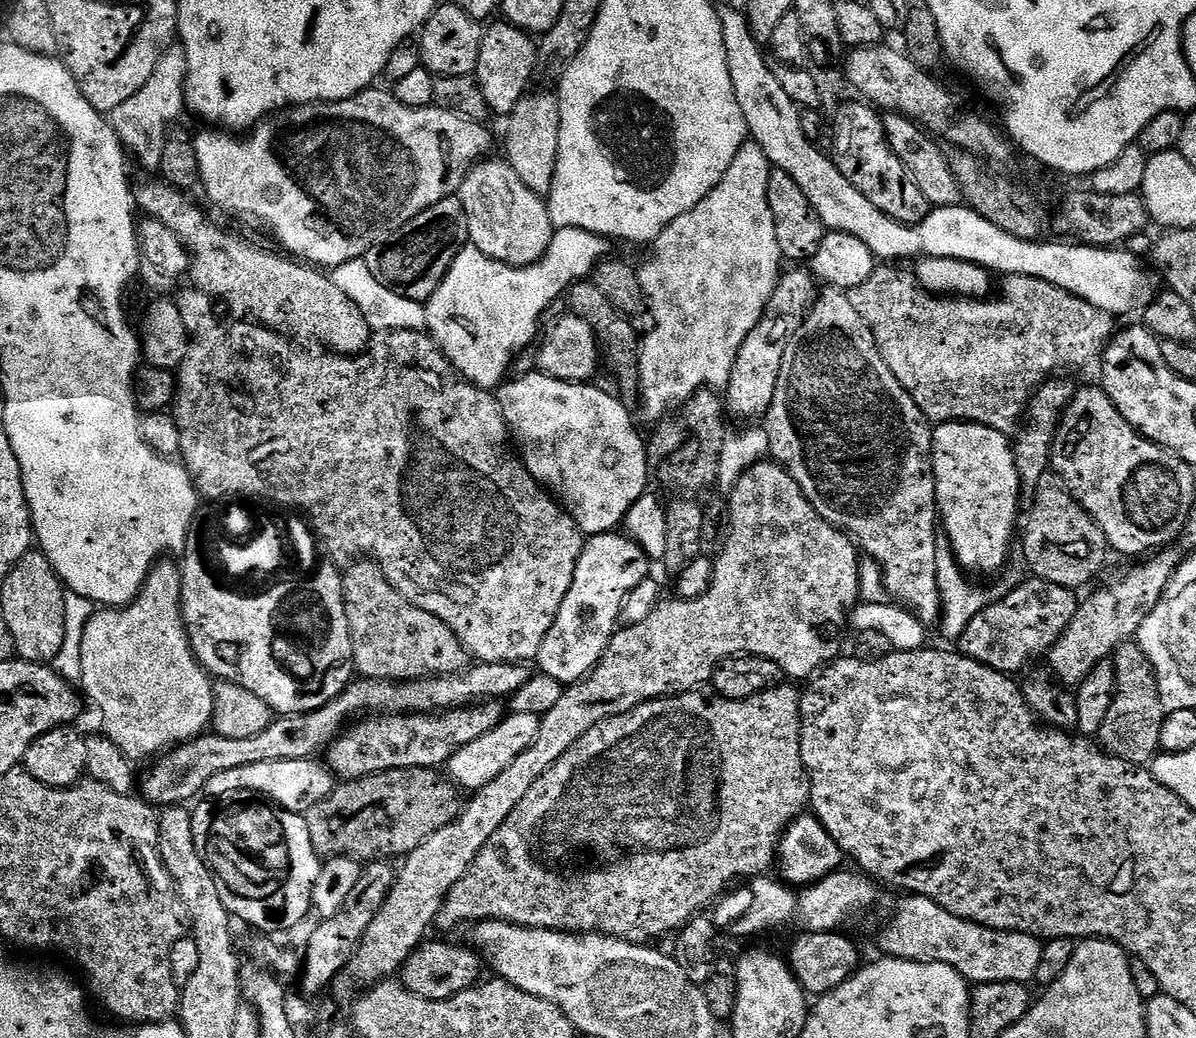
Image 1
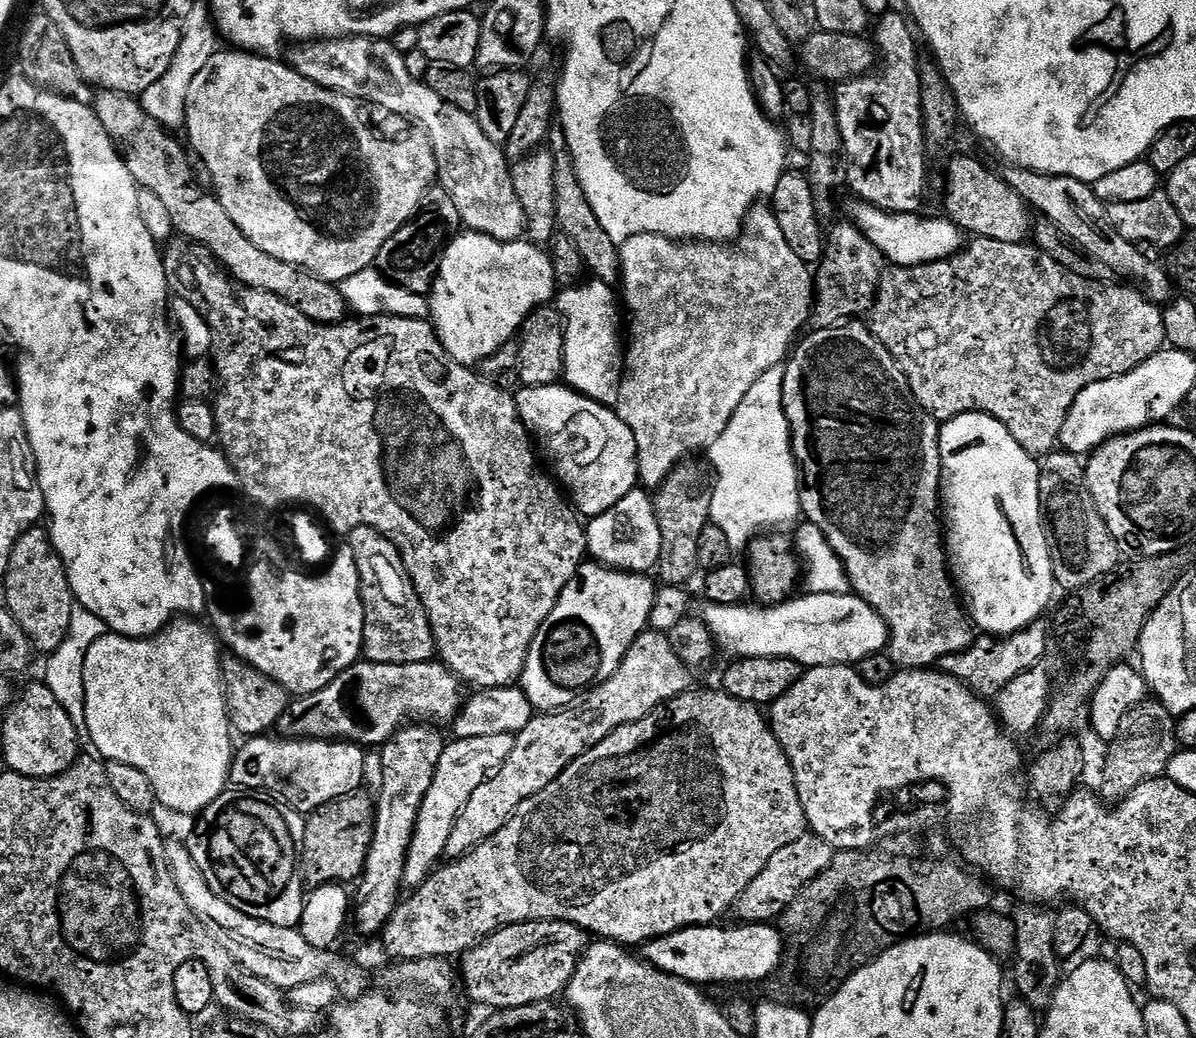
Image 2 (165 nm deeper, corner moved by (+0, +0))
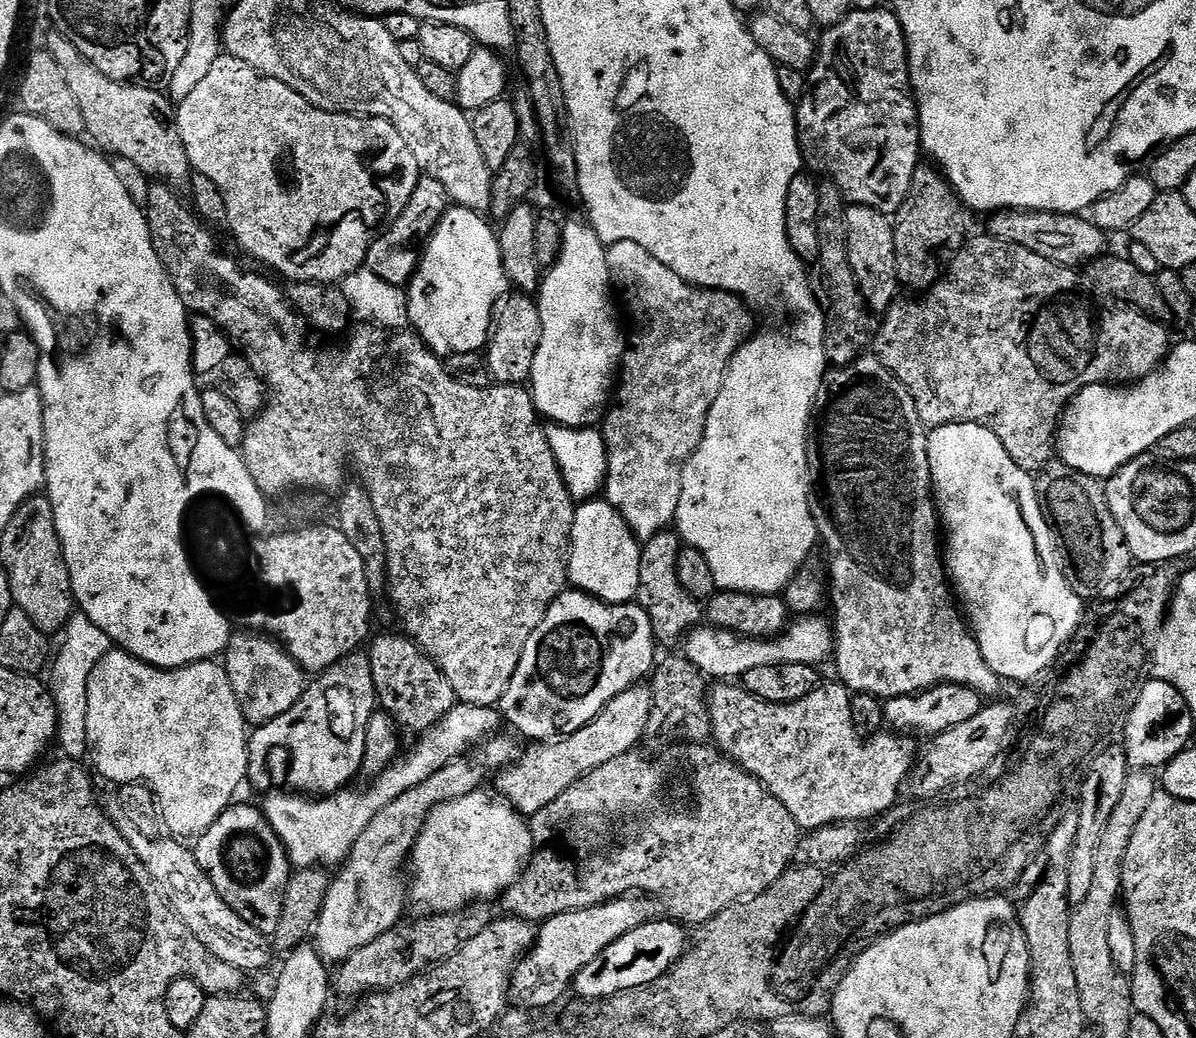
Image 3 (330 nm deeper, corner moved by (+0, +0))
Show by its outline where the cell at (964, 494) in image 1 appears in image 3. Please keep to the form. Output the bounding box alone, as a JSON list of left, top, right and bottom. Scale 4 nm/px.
[928,424,1086,684]

